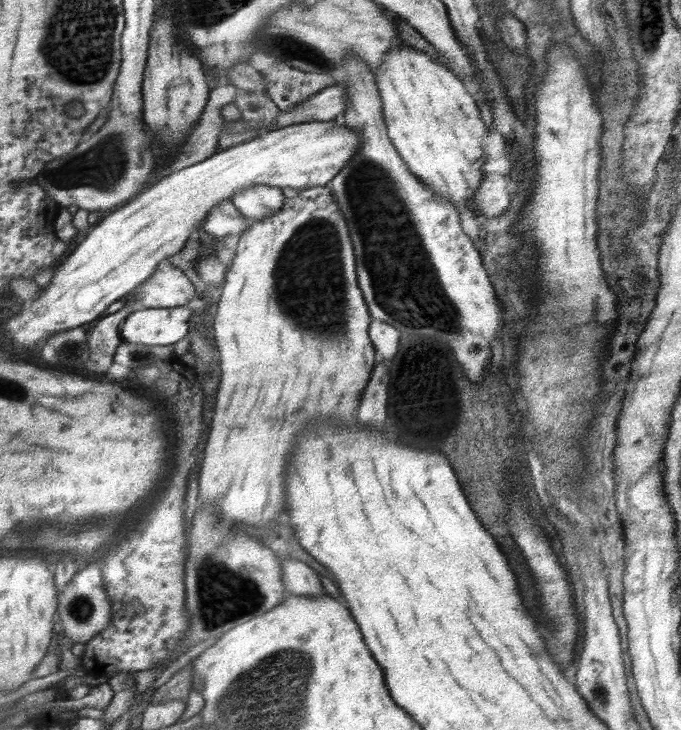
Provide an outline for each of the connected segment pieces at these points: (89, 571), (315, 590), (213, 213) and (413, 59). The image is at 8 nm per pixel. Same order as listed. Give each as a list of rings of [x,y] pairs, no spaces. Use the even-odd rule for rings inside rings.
[[[88,564],[64,586],[60,593],[59,614],[59,629],[74,643],[93,642],[96,636],[108,628],[113,620],[113,603],[105,586],[102,568],[98,564]]]
[[[296,559],[280,560],[285,590],[292,595],[324,595],[325,589],[315,570]]]
[[[226,199],[220,202],[220,205],[212,208],[202,224],[202,228],[218,240],[222,240],[228,235],[234,235],[234,233],[241,236],[248,227],[250,224],[244,222],[243,214],[232,204],[230,199]]]
[[[404,43],[392,47],[392,49],[384,55],[384,61],[380,63],[380,66],[377,67],[374,74],[378,92],[380,98],[382,98],[382,110],[384,122],[387,126],[387,134],[394,147],[396,147],[398,154],[400,154],[400,157],[404,159],[404,163],[408,165],[408,170],[411,170],[412,174],[424,181],[424,185],[430,187],[430,189],[436,191],[439,195],[446,197],[448,201],[452,201],[452,204],[456,205],[456,208],[458,208],[460,204],[463,204],[464,207],[475,212],[476,208],[474,208],[474,204],[472,204],[472,195],[476,193],[480,181],[484,181],[484,177],[486,176],[486,172],[482,171],[480,167],[483,165],[483,154],[485,154],[482,144],[488,134],[487,126],[484,124],[479,113],[477,96],[469,91],[465,84],[454,73],[447,69],[444,64],[434,60],[428,53],[424,53],[424,51],[420,51]]]

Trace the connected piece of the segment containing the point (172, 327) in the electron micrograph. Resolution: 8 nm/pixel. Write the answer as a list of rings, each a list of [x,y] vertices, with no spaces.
[[[192,306],[132,310],[120,324],[122,338],[146,346],[174,345],[187,337],[194,315]]]

